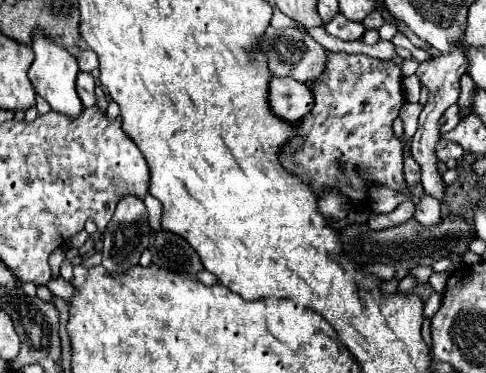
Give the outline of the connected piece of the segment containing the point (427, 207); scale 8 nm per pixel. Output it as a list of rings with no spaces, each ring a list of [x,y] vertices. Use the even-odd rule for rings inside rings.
[[[422,195],[416,201],[416,209],[414,209],[414,219],[418,223],[422,223],[424,227],[434,227],[436,223],[440,223],[440,215],[442,215],[442,203],[438,199],[434,199],[432,195]]]

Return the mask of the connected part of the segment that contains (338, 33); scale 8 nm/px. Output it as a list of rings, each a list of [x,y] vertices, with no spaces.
[[[336,15],[330,23],[326,23],[324,29],[326,29],[328,35],[338,37],[338,39],[344,39],[344,41],[356,41],[356,39],[362,39],[362,35],[364,35],[364,31],[366,31],[362,23],[344,19],[344,15]]]

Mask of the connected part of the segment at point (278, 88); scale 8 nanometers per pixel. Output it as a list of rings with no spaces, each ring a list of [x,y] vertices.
[[[272,77],[270,107],[278,117],[282,117],[290,123],[298,123],[314,107],[312,89],[296,79]]]

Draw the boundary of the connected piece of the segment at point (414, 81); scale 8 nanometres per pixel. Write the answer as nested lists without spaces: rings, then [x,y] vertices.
[[[410,75],[410,77],[404,79],[404,95],[406,95],[408,101],[418,103],[418,99],[420,99],[420,89],[422,89],[422,85],[420,85],[420,79],[418,79],[416,75]]]

